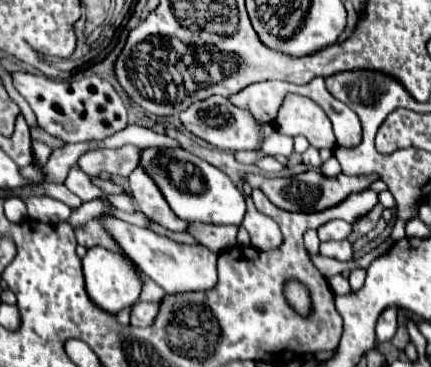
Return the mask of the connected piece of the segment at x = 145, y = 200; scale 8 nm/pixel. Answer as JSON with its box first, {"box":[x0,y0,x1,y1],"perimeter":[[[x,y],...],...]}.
{"box":[129,169,187,231],"perimeter":[[[135,169],[129,175],[129,187],[131,187],[131,197],[141,213],[145,213],[151,221],[163,225],[165,229],[171,231],[185,231],[187,223],[175,217],[175,213],[169,209],[165,199],[161,199],[161,193],[157,191],[157,185],[151,183],[149,175],[145,175],[141,169]]]}

